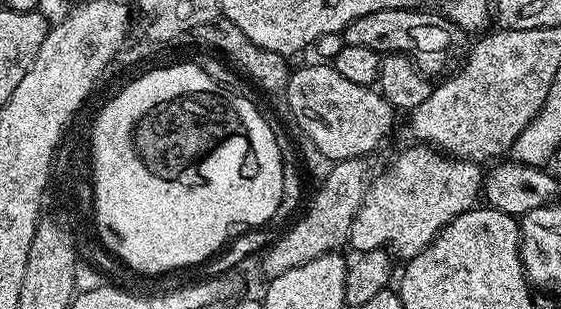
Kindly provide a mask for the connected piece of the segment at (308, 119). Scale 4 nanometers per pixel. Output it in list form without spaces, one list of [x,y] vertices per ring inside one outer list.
[[[303,64],[292,73],[287,82],[285,99],[295,122],[300,126],[302,137],[311,140],[317,148],[331,158],[333,163],[344,162],[350,158],[363,158],[371,154],[387,138],[387,133],[395,126],[397,111],[395,107],[388,104],[378,89],[362,86],[361,84],[349,84],[341,72],[337,72],[334,65],[317,64],[319,66],[308,66]]]

